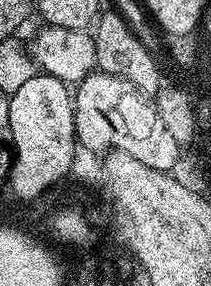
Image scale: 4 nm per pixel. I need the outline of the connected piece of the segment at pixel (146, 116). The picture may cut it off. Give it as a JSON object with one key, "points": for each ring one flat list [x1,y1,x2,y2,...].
{"points":[[97,70,77,81,74,97,74,135,77,143,90,152,105,154,111,149,152,166,152,170,170,172,179,158,171,131,164,126,155,101,132,82]]}

